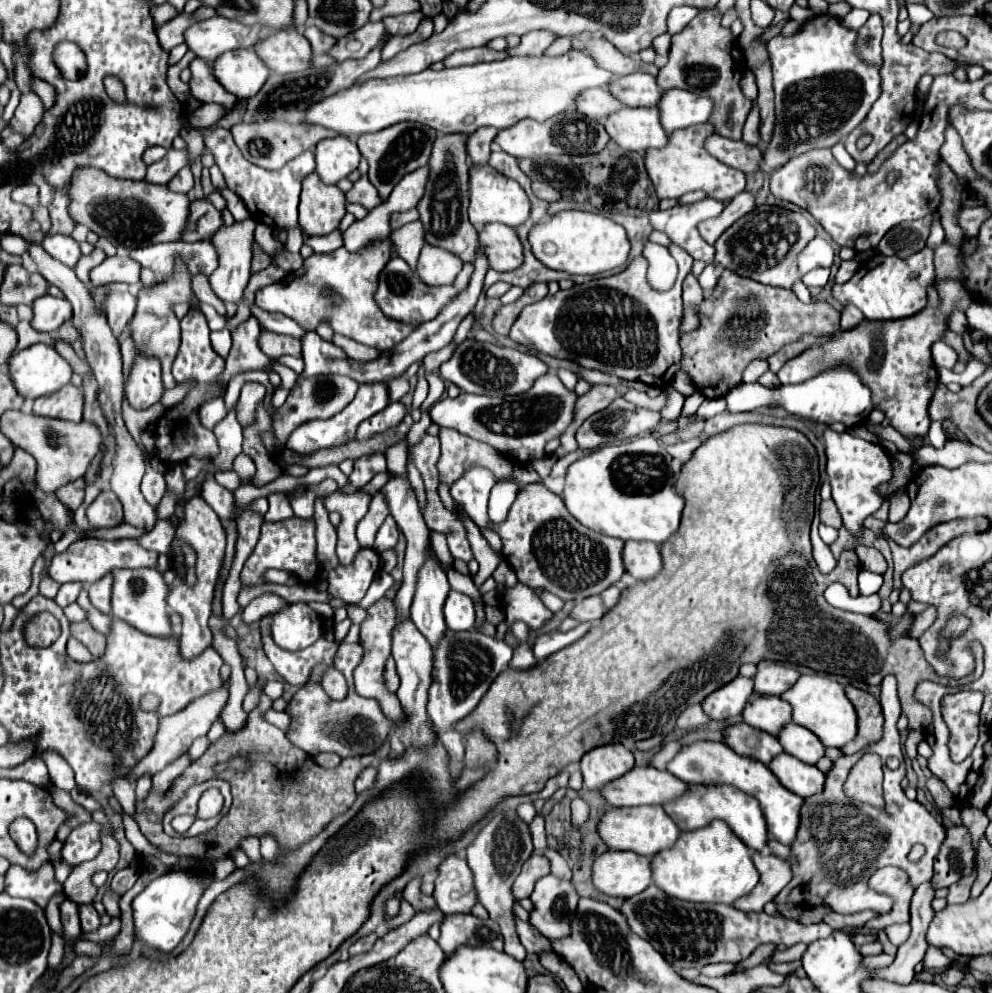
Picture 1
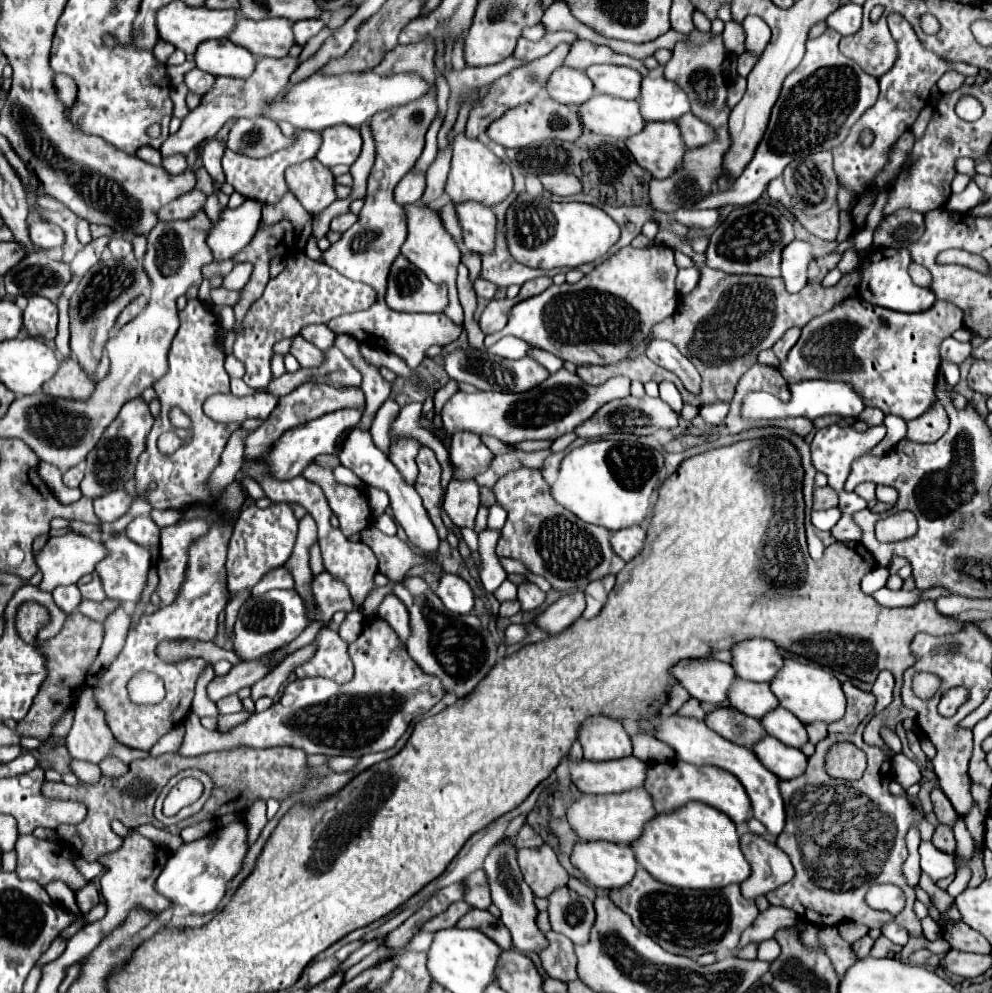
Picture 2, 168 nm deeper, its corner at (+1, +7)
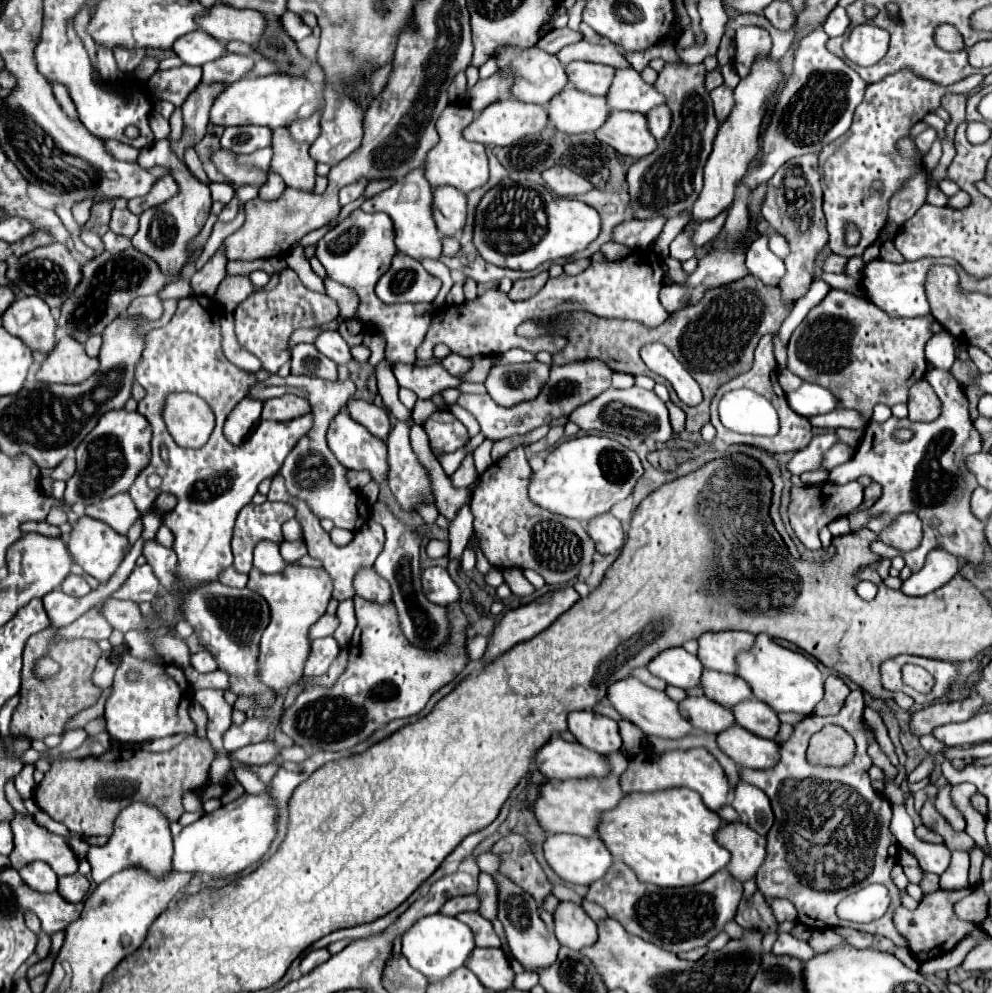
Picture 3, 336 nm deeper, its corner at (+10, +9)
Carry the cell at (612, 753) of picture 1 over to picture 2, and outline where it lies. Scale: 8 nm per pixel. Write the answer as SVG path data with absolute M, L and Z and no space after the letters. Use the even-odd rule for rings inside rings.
M607 716L589 718L579 732L579 742L583 746L585 760L593 762L627 758L633 752L631 738L623 724Z

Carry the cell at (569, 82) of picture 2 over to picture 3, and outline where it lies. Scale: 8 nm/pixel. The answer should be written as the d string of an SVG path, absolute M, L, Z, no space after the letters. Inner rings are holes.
M500 46L500 50L496 50L494 60L498 64L498 70L512 70L512 74L516 74L516 82L512 82L510 96L520 100L520 102L546 106L548 100L554 94L558 94L568 82L564 66L560 64L560 60L544 50L536 50L536 46L530 46L524 50L520 50L518 46Z

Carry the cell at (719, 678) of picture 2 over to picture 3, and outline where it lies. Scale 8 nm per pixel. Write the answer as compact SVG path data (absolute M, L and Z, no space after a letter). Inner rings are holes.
M668 648L660 652L652 662L648 664L648 670L662 678L666 684L678 686L678 688L694 688L700 686L700 676L704 666L700 664L698 656L686 652L680 648Z

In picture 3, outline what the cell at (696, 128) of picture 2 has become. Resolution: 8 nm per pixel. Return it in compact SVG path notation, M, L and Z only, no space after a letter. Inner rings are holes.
M656 106L656 110L650 110L646 114L646 118L648 118L648 130L652 130L652 136L660 142L666 136L668 126L672 122L668 106Z

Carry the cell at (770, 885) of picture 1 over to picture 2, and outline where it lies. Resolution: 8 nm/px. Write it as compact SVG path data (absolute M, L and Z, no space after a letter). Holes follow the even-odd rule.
M757 834L741 836L741 850L751 864L751 876L741 884L745 898L757 898L793 878L793 864L789 856L773 842Z

